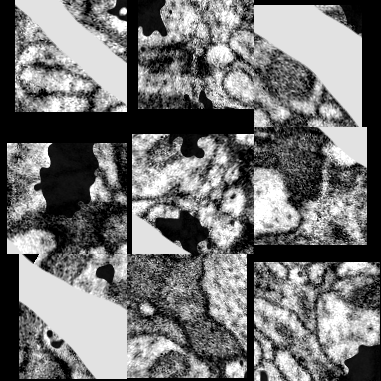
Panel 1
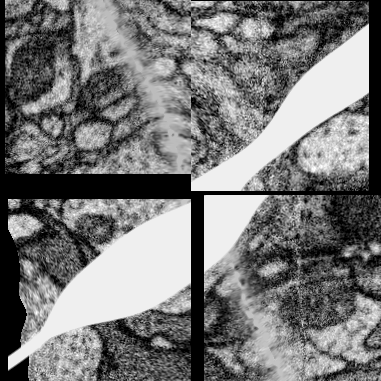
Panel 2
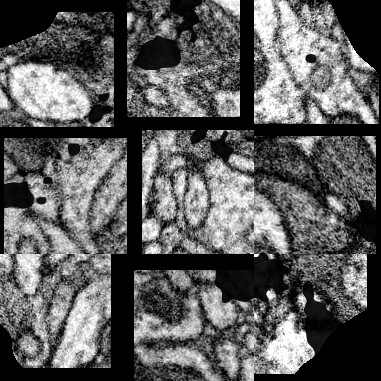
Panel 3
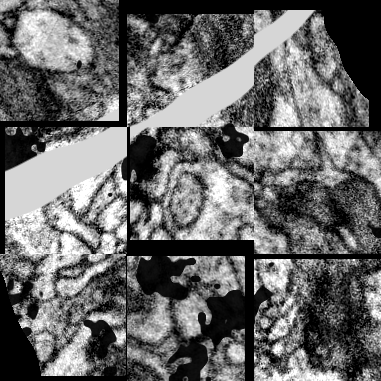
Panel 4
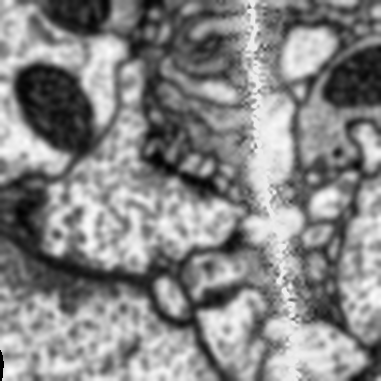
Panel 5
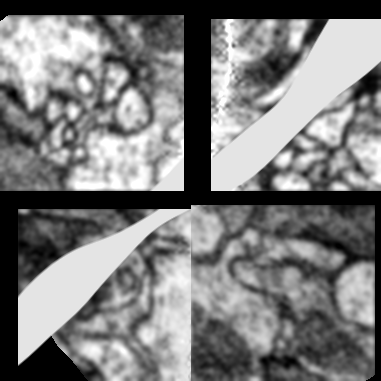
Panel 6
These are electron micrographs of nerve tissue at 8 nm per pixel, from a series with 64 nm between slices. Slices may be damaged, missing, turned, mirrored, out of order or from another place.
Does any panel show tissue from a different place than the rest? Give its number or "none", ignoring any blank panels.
5

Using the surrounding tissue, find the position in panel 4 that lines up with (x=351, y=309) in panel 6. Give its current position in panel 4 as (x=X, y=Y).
(x=74, y=36)

